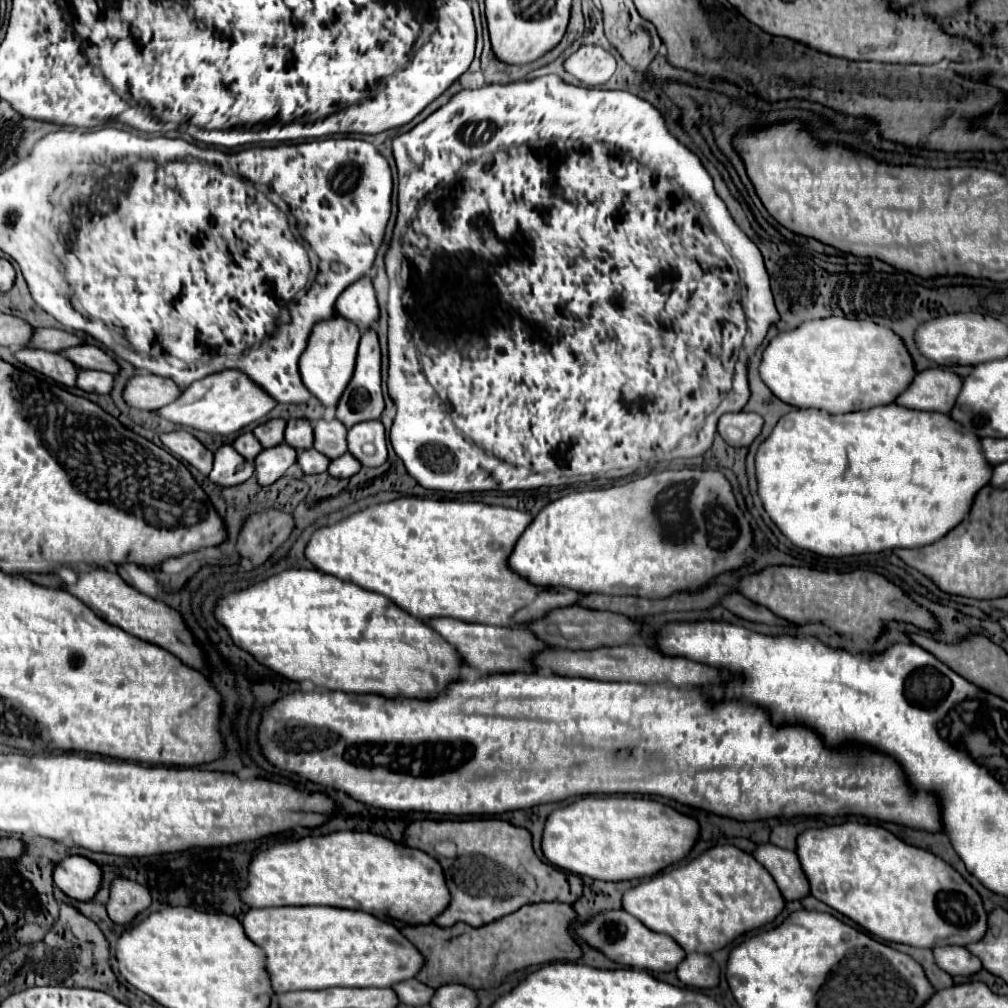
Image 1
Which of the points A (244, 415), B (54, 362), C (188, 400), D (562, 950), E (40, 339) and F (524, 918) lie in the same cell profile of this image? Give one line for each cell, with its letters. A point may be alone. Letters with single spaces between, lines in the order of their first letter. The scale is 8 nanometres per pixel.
A C
B
D F
E

